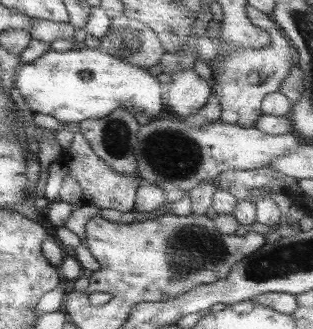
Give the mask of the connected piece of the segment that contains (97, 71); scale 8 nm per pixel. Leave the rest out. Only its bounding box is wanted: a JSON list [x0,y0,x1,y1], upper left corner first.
[17,48,163,123]

